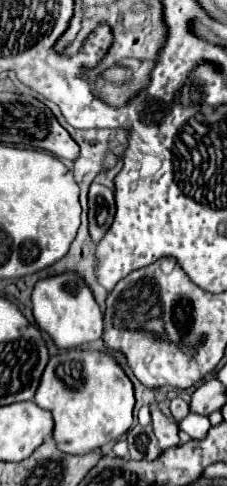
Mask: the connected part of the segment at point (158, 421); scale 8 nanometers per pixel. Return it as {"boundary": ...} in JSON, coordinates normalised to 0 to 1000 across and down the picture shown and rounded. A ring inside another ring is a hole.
{"boundary":[[[674,840],[665,844],[665,860],[674,860],[674,889],[700,905],[700,922],[709,926],[736,926],[736,922],[762,922],[789,914],[789,881],[753,868],[753,860],[736,860],[700,840]]]}

